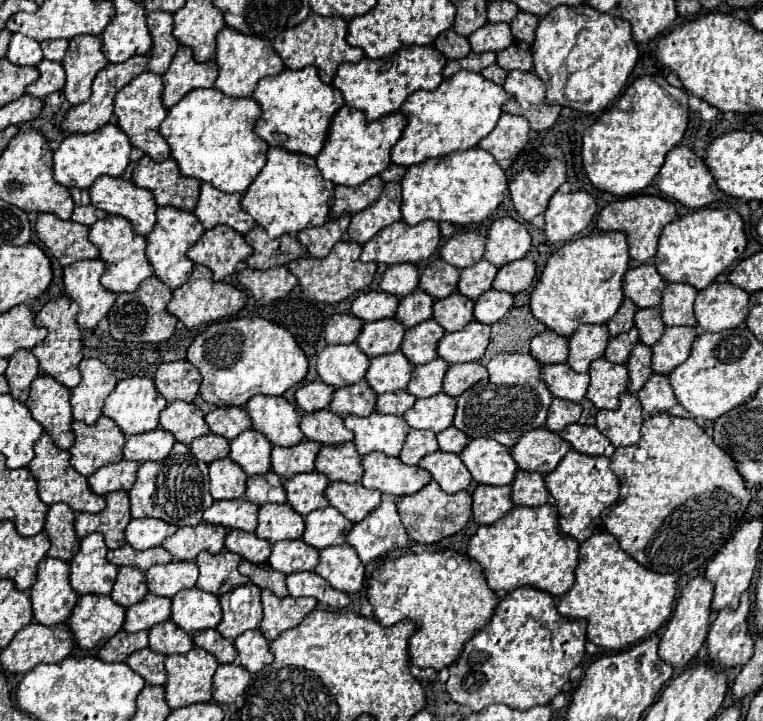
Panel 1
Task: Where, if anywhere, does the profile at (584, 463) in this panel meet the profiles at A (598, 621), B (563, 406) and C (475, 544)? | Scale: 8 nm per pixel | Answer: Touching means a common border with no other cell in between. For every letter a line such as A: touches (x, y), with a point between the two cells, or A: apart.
A: touches (590, 535)
B: apart
C: touches (558, 526)

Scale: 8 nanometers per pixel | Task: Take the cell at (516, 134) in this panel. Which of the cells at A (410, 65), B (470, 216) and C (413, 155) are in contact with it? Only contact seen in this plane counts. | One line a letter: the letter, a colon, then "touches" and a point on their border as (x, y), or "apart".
A: apart
B: touches (488, 153)
C: touches (491, 131)

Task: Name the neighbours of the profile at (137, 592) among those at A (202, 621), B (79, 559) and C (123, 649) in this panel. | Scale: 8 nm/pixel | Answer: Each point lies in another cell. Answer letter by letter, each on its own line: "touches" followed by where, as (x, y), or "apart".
A: apart
B: touches (114, 580)
C: apart

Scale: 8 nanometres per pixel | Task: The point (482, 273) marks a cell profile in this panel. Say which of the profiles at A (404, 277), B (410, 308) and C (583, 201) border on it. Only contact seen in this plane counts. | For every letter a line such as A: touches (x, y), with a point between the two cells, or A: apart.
A: apart
B: apart
C: apart

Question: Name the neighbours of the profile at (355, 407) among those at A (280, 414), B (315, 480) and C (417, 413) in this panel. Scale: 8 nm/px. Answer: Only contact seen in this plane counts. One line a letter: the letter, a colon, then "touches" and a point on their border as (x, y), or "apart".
A: apart
B: apart
C: apart

